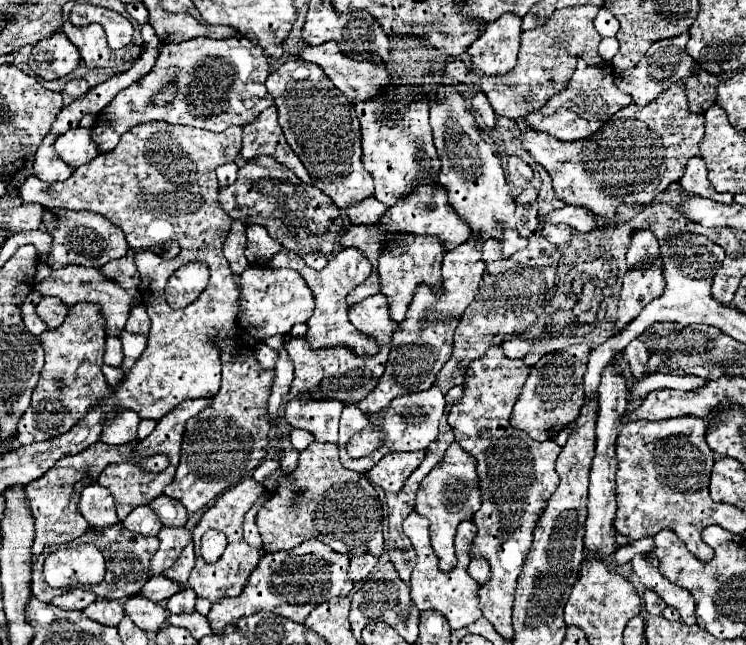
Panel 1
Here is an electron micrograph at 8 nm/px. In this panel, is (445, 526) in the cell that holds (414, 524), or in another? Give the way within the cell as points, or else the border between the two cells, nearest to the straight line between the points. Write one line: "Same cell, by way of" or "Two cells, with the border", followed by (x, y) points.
Two cells, with the border (414, 511), (417, 512), (417, 514), (420, 514), (429, 523), (430, 543), (432, 544), (435, 554), (437, 554), (437, 556), (439, 557), (439, 566)

